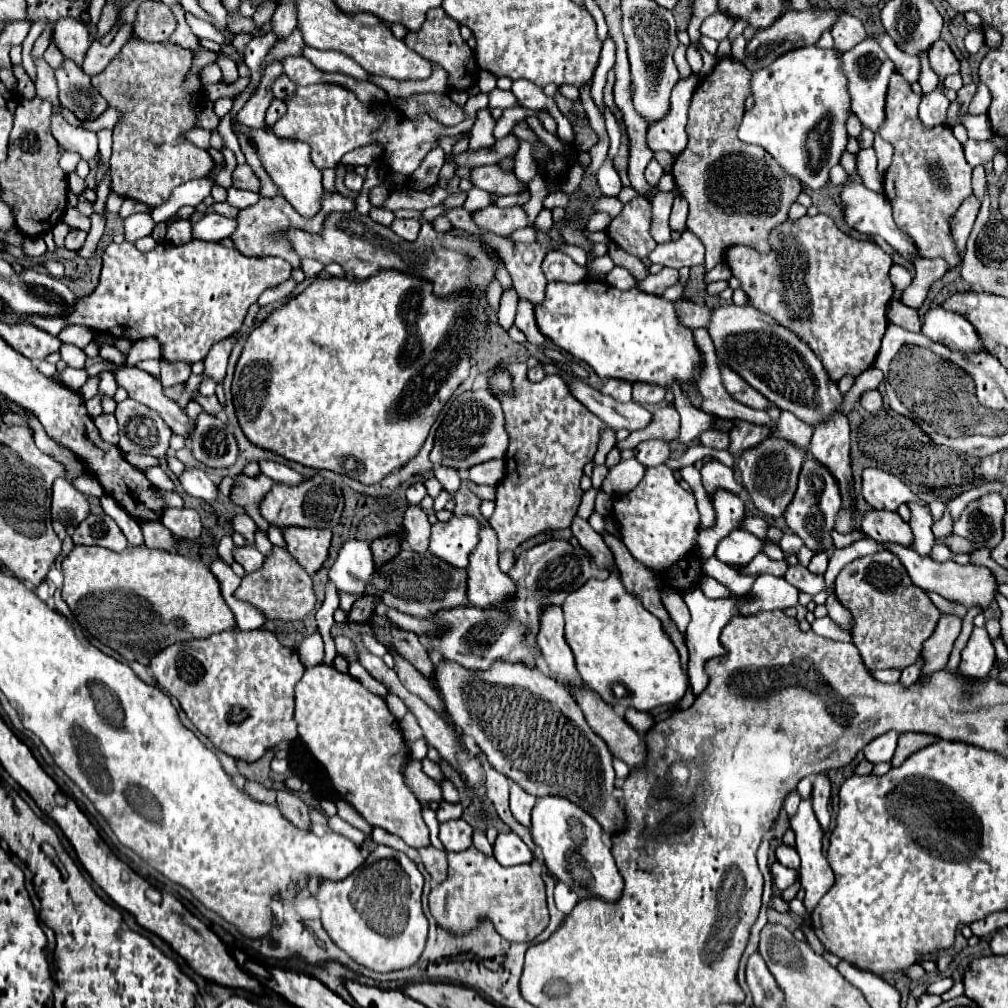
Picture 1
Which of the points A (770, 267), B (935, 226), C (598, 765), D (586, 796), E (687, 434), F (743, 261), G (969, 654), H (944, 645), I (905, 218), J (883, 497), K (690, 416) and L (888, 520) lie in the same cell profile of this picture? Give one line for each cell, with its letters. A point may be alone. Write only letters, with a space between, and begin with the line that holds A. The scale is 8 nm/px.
A F
B I
C D
E K
G
H
J
L

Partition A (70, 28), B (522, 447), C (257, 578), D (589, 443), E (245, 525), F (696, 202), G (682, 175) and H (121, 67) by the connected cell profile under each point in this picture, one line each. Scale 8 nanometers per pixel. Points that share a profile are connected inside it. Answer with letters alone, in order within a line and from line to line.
A
B D
C
E
F G
H

